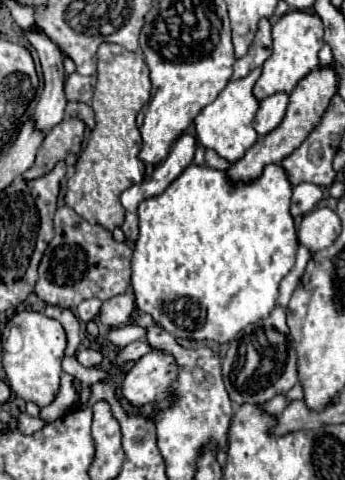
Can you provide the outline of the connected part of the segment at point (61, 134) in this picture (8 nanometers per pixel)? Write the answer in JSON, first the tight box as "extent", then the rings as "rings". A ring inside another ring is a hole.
{"extent":[22,116,86,180],"rings":[[[66,116],[60,124],[56,124],[46,134],[42,146],[38,148],[34,166],[30,170],[26,170],[22,176],[26,180],[34,180],[34,178],[48,174],[58,160],[64,160],[68,156],[68,150],[72,148],[74,140],[84,138],[84,130],[86,130],[86,124],[80,118]]]}

